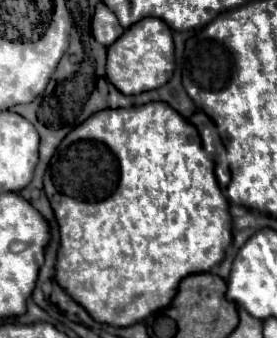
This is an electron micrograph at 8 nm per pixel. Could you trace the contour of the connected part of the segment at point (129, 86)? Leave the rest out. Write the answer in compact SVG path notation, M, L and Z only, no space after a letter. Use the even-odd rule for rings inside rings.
M145 17L131 25L107 51L107 77L123 95L137 95L165 85L175 67L173 37L167 23L155 17Z

